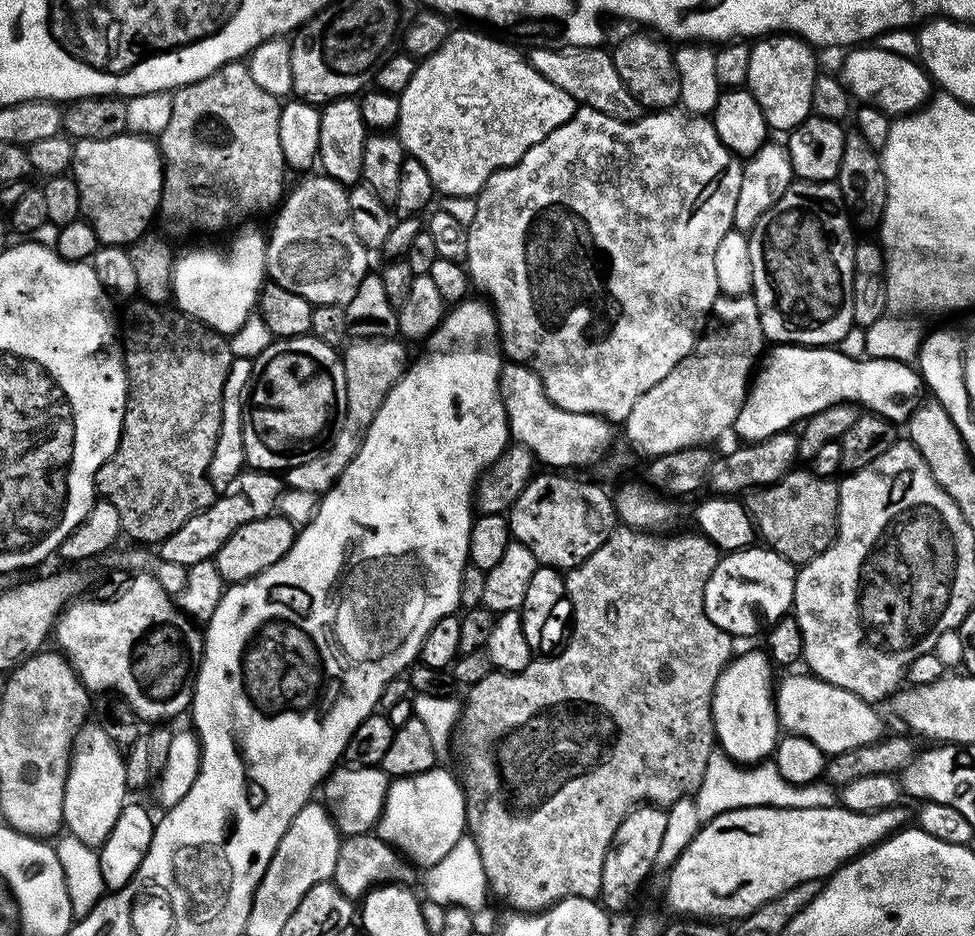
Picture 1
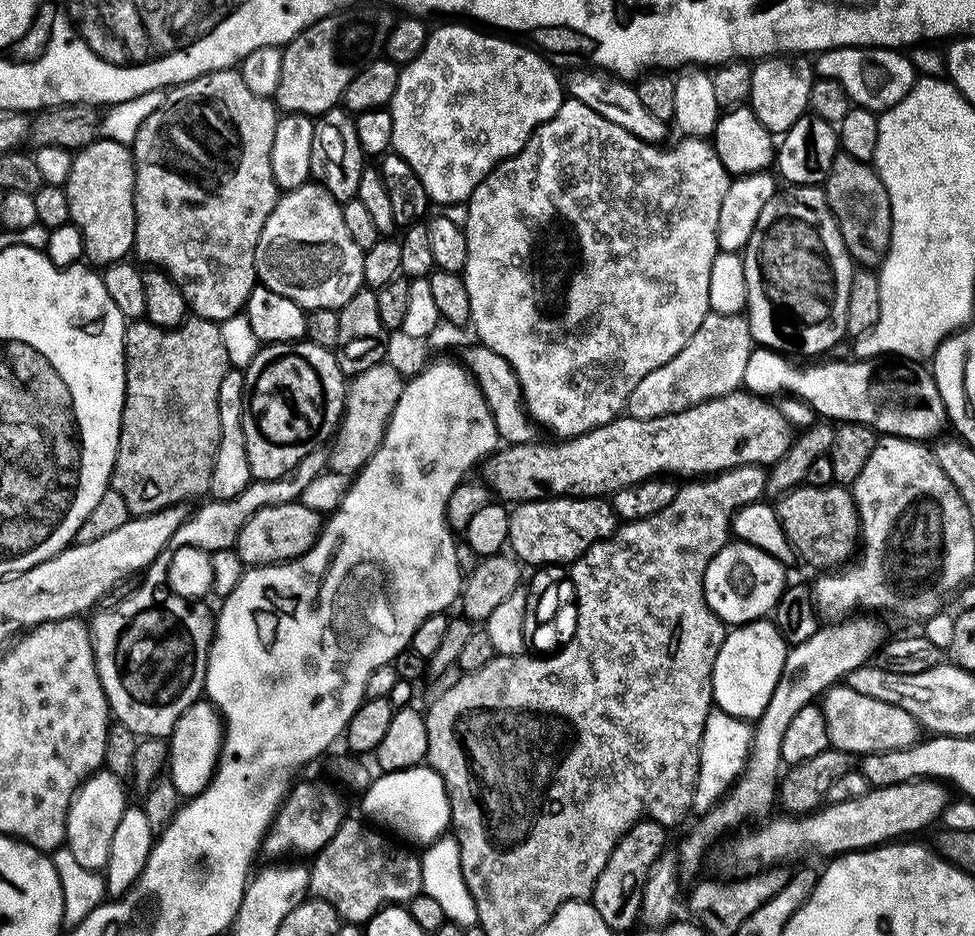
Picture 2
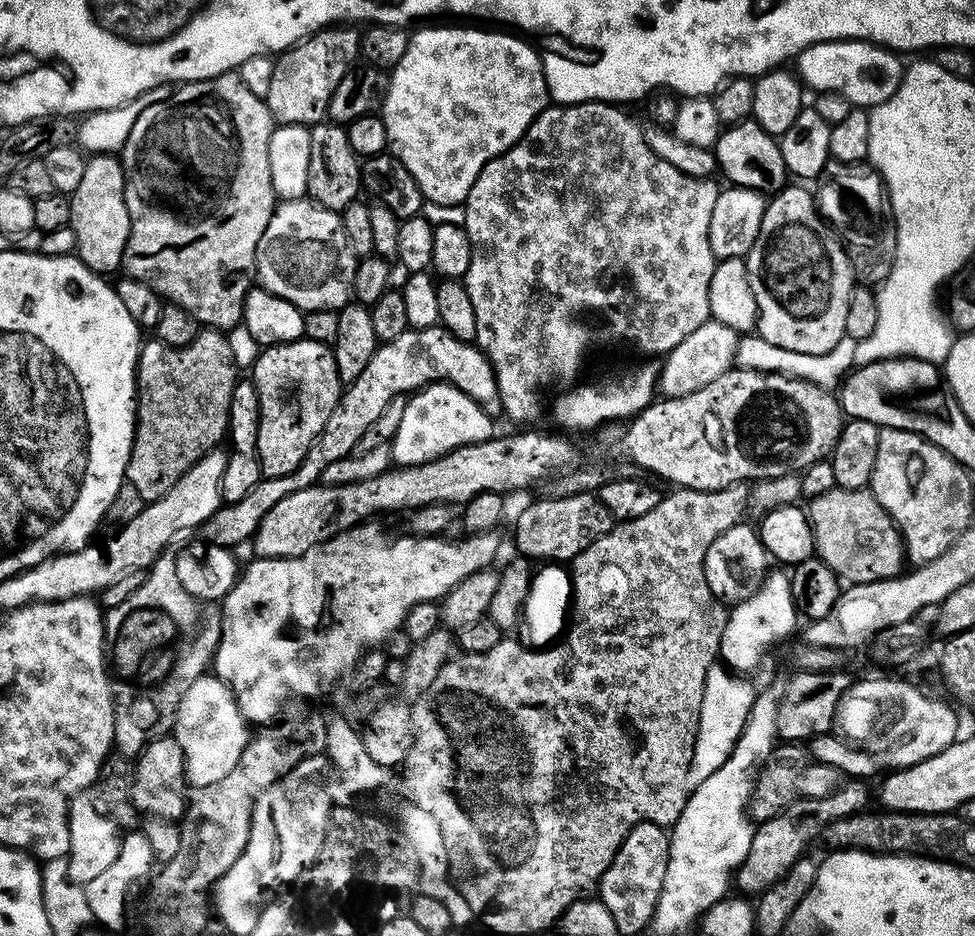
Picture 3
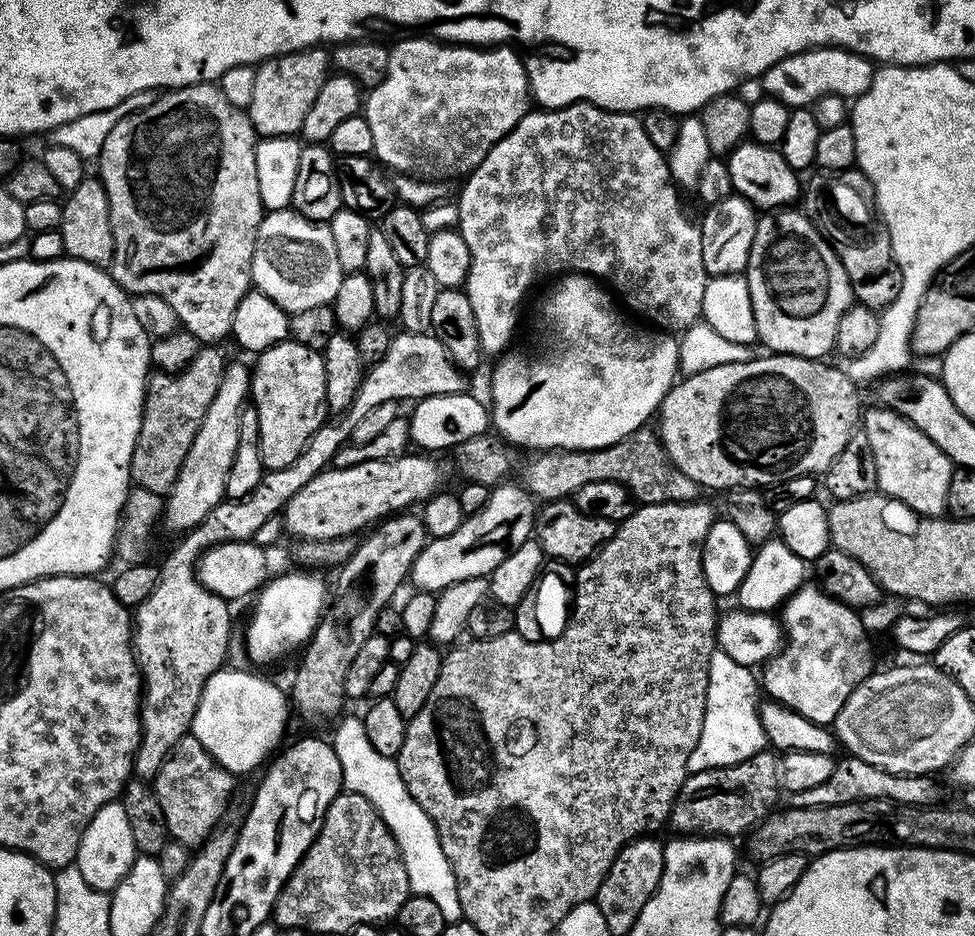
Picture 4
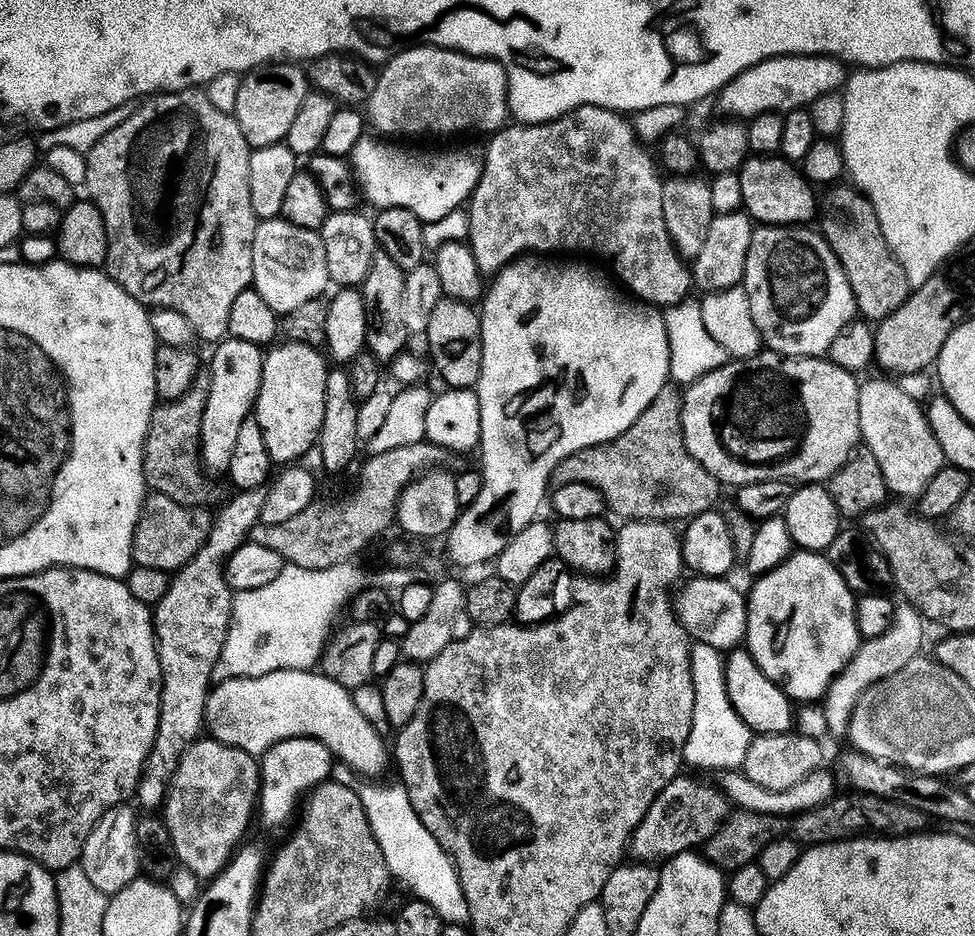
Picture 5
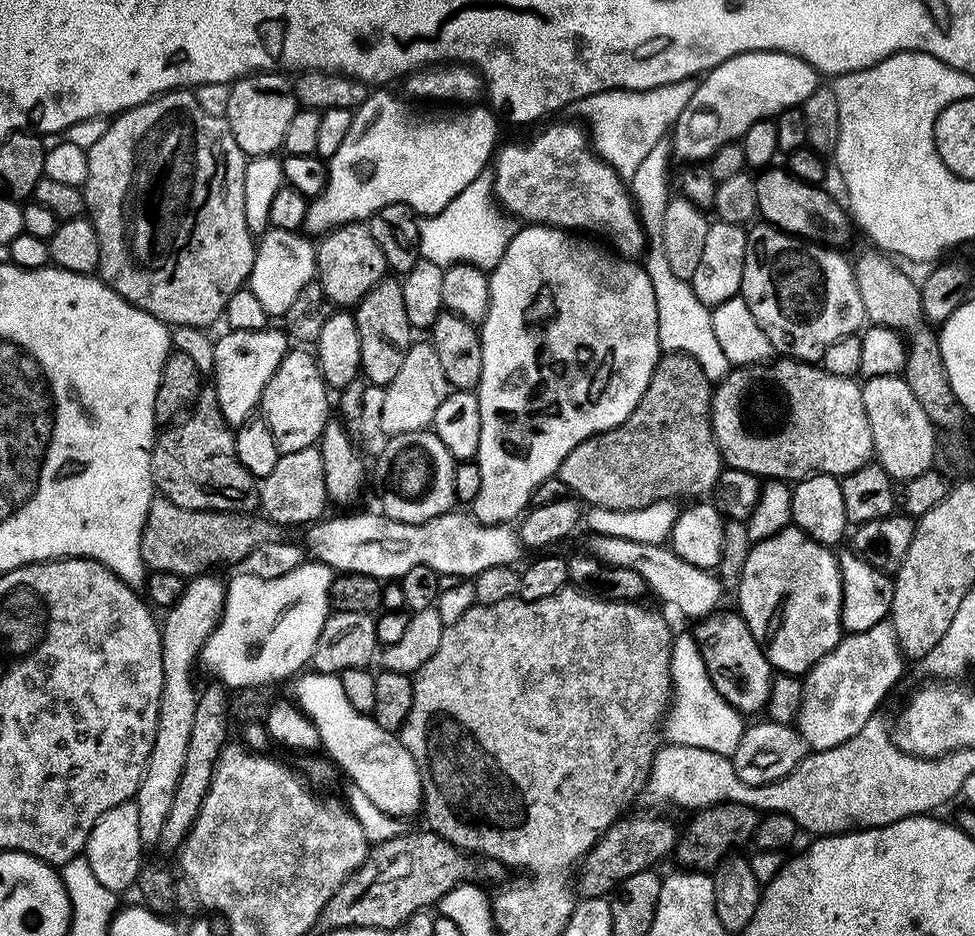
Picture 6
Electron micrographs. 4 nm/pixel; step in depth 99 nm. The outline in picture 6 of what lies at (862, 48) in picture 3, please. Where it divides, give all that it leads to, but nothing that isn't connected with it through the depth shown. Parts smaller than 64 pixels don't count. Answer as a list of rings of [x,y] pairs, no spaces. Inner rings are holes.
[[[785,52],[738,54],[719,64],[697,83],[694,98],[690,98],[690,106],[682,110],[678,122],[670,129],[672,156],[675,159],[688,160],[684,162],[707,162],[722,146],[739,141],[740,137],[746,134],[746,130],[754,126],[754,122],[775,118],[787,108],[803,106],[806,98],[810,98],[810,94],[814,94],[814,90],[821,87],[821,84],[821,73],[797,56],[791,56]]]

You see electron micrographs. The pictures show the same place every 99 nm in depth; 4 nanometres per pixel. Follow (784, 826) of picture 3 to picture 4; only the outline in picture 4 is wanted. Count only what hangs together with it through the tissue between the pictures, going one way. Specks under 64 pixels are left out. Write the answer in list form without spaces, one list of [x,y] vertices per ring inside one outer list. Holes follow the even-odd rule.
[[[851,754],[845,755],[845,757],[845,760],[842,758],[836,760],[834,774],[830,774],[830,778],[826,778],[826,782],[822,782],[819,786],[813,786],[811,790],[791,793],[786,800],[787,807],[838,806],[842,802],[854,802],[855,800],[892,800],[895,804],[940,804],[943,801],[944,788],[936,781],[935,775],[905,776],[902,772],[882,770],[878,766]]]

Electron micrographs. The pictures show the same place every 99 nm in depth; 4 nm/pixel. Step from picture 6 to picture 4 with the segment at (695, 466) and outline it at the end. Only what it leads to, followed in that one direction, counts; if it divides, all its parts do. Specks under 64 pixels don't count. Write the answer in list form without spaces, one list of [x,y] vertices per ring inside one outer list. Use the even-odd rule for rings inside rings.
[[[645,426],[637,432],[632,432],[626,438],[614,442],[605,448],[578,448],[575,450],[544,450],[536,456],[524,468],[523,487],[532,493],[537,501],[564,502],[572,498],[580,487],[588,482],[616,482],[626,488],[632,499],[640,504],[689,504],[691,500],[701,495],[702,489],[682,470],[672,465],[672,459],[664,453],[664,445],[660,443],[660,437],[651,427]]]

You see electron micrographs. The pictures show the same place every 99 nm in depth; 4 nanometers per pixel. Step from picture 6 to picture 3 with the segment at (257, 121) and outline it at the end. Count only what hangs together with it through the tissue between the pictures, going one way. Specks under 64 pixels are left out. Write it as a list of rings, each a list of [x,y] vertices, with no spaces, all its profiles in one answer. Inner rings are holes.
[[[329,26],[292,45],[287,52],[279,53],[274,60],[274,74],[270,77],[270,90],[262,98],[273,121],[281,124],[311,126],[321,123],[328,115],[330,94],[338,82],[361,59],[361,33],[352,26]]]

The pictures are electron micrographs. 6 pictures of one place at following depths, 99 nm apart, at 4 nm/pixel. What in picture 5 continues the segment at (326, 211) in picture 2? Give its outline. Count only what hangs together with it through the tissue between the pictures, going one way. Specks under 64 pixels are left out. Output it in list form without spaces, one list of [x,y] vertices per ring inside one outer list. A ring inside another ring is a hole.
[[[282,218],[261,220],[256,225],[252,243],[251,287],[262,294],[266,306],[283,314],[302,306],[302,302],[323,297],[330,288],[326,268],[326,246],[322,246],[319,231],[294,226]]]

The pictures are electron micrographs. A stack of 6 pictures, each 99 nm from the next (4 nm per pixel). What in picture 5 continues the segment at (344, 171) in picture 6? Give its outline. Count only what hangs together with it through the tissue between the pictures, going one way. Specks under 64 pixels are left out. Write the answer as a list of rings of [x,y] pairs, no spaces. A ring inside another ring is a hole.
[[[360,140],[350,154],[363,199],[365,196],[375,206],[403,206],[417,213],[421,221],[440,220],[444,212],[451,210],[452,204],[459,202],[460,196],[467,197],[476,186],[482,167],[479,155],[456,152],[453,156],[411,156],[406,149],[387,148],[385,141],[380,140]]]

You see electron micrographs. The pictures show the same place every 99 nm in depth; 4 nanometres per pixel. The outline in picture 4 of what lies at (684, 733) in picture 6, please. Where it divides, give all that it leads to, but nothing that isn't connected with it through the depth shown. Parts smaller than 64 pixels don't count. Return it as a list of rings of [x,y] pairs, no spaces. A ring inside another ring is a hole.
[[[719,648],[712,652],[708,667],[706,714],[703,715],[698,745],[687,763],[690,774],[740,764],[765,749],[767,740],[760,720],[760,700],[756,698],[760,692],[757,677],[755,680],[753,674],[749,667],[734,662]]]

